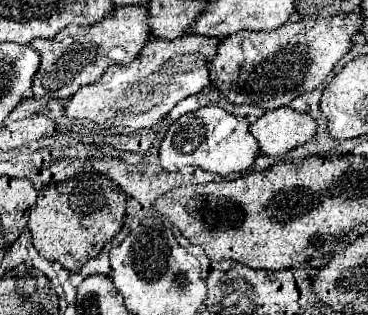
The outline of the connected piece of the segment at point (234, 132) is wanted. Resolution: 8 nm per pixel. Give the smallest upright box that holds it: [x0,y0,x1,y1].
[160,106,258,176]

